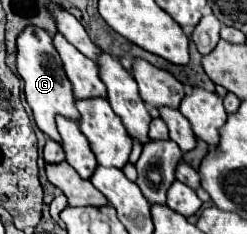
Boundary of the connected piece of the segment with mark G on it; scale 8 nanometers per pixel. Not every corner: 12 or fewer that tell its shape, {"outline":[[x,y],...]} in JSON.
{"outline":[[26,26],[16,68],[36,126],[60,142],[54,116],[78,120],[52,36]]}

